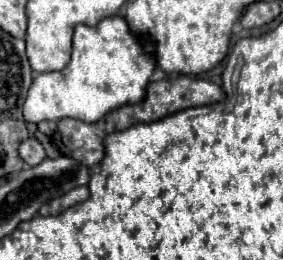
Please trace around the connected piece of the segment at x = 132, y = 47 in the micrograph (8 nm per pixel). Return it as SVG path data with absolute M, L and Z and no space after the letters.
M122 16L104 18L98 26L78 24L70 64L64 70L44 72L34 78L22 108L24 120L32 124L60 118L98 122L114 108L140 102L154 68L150 42L134 36Z

